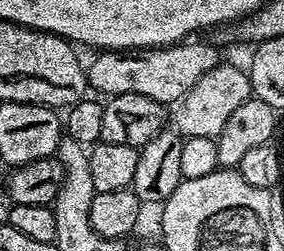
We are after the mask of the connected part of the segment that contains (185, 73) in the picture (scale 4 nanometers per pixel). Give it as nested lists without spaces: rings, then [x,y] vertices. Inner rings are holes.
[[[186,40],[176,46],[158,46],[156,50],[98,53],[98,58],[87,66],[88,85],[104,96],[138,94],[151,96],[156,102],[175,103],[219,64],[219,50],[212,41],[193,41],[197,40]]]

